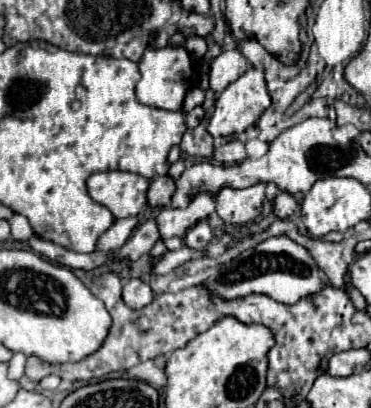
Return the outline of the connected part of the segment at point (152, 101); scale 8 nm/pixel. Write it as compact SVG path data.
M148 46L144 56L138 60L138 70L140 70L140 82L136 84L136 98L154 108L164 108L164 110L180 110L182 100L186 92L196 86L196 70L190 54L182 46L164 46L164 48L152 48Z

